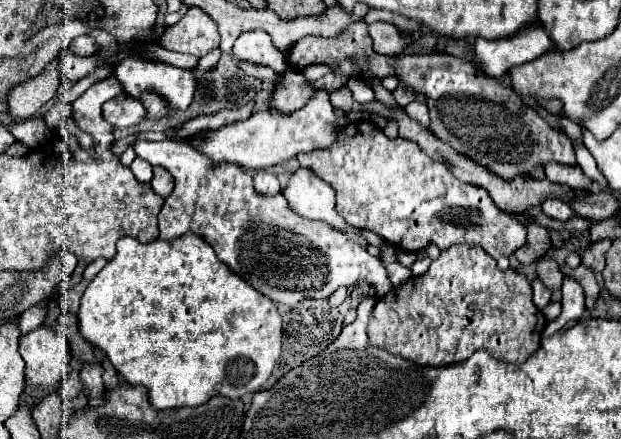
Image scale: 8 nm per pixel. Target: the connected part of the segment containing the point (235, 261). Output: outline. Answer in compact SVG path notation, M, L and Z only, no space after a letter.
M134 139L132 149L136 151L138 157L146 159L150 165L166 167L176 179L176 187L164 199L162 211L158 215L160 239L176 239L178 235L186 233L186 229L198 231L198 235L214 247L214 251L222 263L226 263L230 269L234 269L236 275L244 277L244 281L248 281L254 289L268 295L276 303L296 305L298 301L308 299L308 297L326 299L338 287L342 287L342 285L352 287L352 285L358 285L360 281L368 281L378 297L386 295L392 289L388 271L378 257L370 255L364 247L346 239L346 235L342 231L332 229L324 221L312 221L312 219L298 217L296 213L292 213L288 209L282 193L278 193L274 197L260 195L254 189L252 175L248 171L244 171L240 165L232 165L228 161L214 165L210 157L206 157L196 147L192 147L184 141Z

